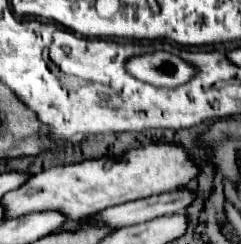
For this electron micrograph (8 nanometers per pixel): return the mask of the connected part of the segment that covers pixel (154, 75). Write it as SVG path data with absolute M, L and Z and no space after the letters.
M156 51L134 57L126 63L126 69L140 81L146 81L156 87L182 85L196 73L186 61L168 51Z

